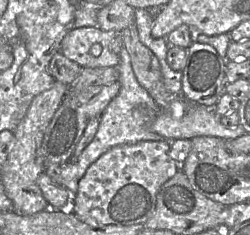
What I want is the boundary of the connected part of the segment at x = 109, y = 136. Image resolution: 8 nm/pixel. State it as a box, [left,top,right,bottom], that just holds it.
[61,47,166,196]

